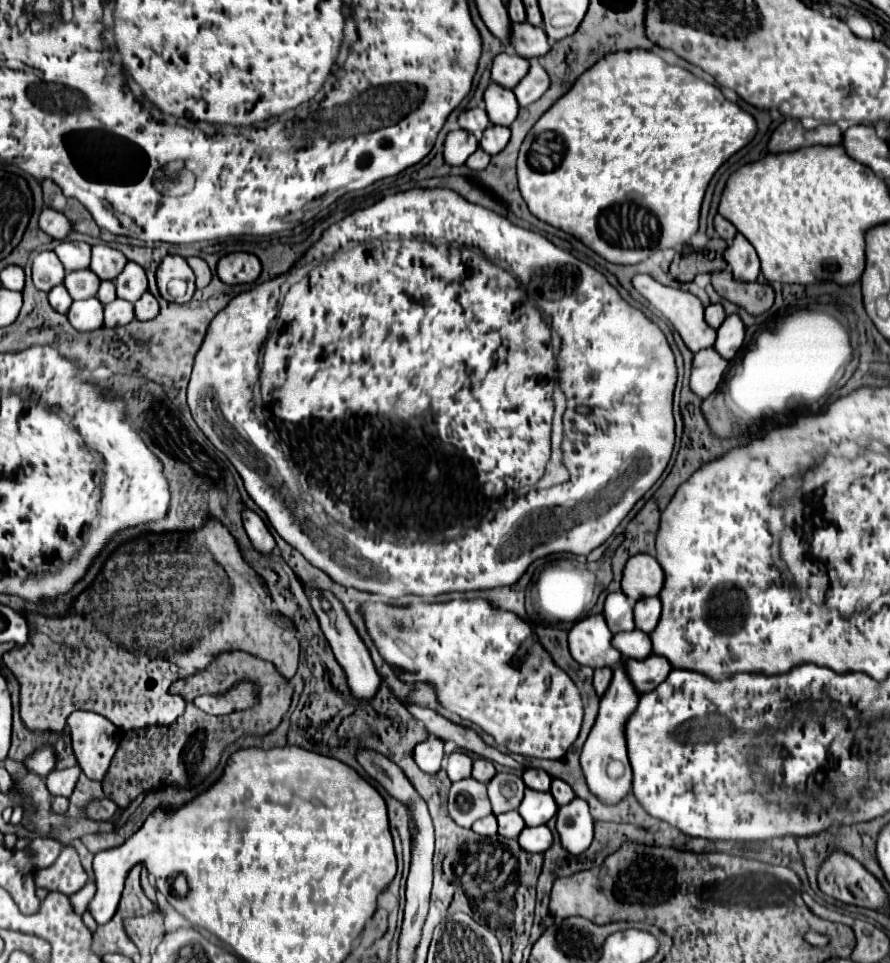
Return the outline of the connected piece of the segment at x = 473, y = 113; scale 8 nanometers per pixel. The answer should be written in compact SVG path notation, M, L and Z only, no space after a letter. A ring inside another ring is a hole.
M470 108L470 110L462 112L458 122L460 122L460 128L472 132L476 138L480 138L482 132L490 126L490 120L488 120L488 114L484 108Z

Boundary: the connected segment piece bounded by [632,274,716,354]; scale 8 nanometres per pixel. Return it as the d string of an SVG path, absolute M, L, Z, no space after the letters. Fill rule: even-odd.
M646 274L634 276L632 284L634 284L634 288L636 288L658 312L664 314L664 318L668 318L668 322L676 328L676 332L682 336L684 344L686 344L694 354L700 352L700 350L704 350L704 348L712 348L712 346L714 346L714 342L716 342L716 330L706 324L706 320L704 320L704 306L702 306L702 302L700 302L694 294L684 292L684 290L678 290L678 288L664 286L664 284L660 284L660 282L656 282L654 278L646 276Z

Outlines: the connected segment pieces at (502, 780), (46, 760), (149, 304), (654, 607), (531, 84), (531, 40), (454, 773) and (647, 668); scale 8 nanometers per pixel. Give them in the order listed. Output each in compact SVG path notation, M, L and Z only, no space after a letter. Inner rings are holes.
M500 772L488 782L488 798L492 802L494 814L516 810L524 796L524 782L520 776L510 772Z
M40 748L36 750L28 760L26 760L28 770L40 774L40 776L48 776L48 772L52 772L54 768L54 750L52 748Z
M146 292L136 304L134 304L134 308L136 308L136 318L138 320L152 320L152 318L156 318L158 316L158 312L160 312L160 306L158 306L158 300L150 294L150 292Z
M642 598L634 606L634 624L642 632L652 632L660 620L660 600L658 598Z
M530 60L530 72L512 88L520 106L536 102L546 90L548 90L548 74L538 64L538 60Z
M528 22L510 24L510 48L522 58L538 58L548 52L548 38L542 28L536 28Z
M452 752L448 756L448 764L446 764L446 772L450 776L452 782L468 778L472 772L472 758L464 752Z
M650 654L648 658L624 660L624 670L638 694L646 694L648 690L654 690L664 678L670 674L672 666L664 656Z

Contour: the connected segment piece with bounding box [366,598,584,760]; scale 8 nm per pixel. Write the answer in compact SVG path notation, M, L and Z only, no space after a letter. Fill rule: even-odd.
M452 600L452 602L444 602L444 604L424 604L424 602L414 602L410 608L394 608L394 606L384 606L384 604L368 604L366 606L366 628L372 636L372 640L376 642L380 654L384 656L384 660L396 670L400 672L402 680L408 682L420 682L420 680L428 680L432 684L436 684L436 692L438 692L438 700L442 702L442 706L450 708L452 712L456 712L458 716L478 724L482 730L486 730L490 736L494 736L494 740L500 746L506 746L510 752L514 754L522 754L522 756L532 756L532 758L548 758L548 760L558 760L566 754L566 750L574 744L574 740L578 738L580 726L582 726L584 709L580 692L576 688L576 684L570 680L570 676L560 670L550 658L546 656L528 656L528 652L524 654L522 646L528 638L528 644L534 644L532 640L532 630L530 626L520 620L516 614L512 612L498 612L490 606L488 600Z

